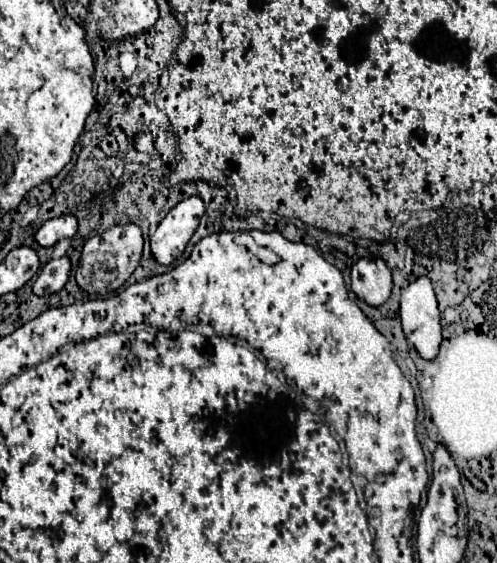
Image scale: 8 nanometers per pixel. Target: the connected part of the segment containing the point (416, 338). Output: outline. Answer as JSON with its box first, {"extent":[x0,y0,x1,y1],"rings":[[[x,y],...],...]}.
{"extent":[400,277,440,361],"rings":[[[418,277],[400,297],[400,319],[406,339],[422,359],[432,361],[440,349],[440,313],[432,283],[428,277]]]}

